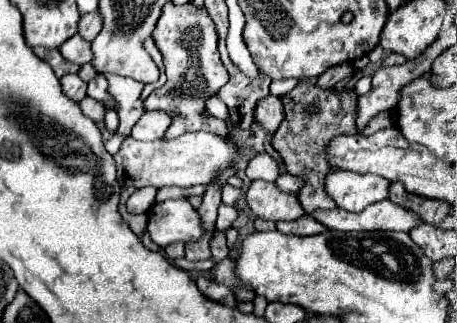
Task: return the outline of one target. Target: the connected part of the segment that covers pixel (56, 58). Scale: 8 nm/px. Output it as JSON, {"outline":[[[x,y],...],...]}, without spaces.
{"outline":[[[34,48],[34,54],[36,54],[38,58],[42,58],[44,62],[48,62],[58,78],[62,78],[64,74],[70,74],[70,72],[78,72],[78,70],[80,70],[78,64],[68,62],[68,60],[60,54],[60,50],[56,50],[56,48],[54,48],[54,50],[50,50],[50,48]]]}

